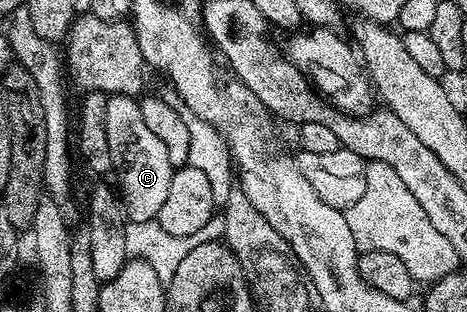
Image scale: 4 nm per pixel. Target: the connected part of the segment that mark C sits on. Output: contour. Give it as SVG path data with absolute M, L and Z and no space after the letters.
M109 95L105 114L105 130L112 153L113 171L118 178L116 188L127 219L146 222L157 219L169 191L173 168L160 138L144 123L141 103L133 96Z

